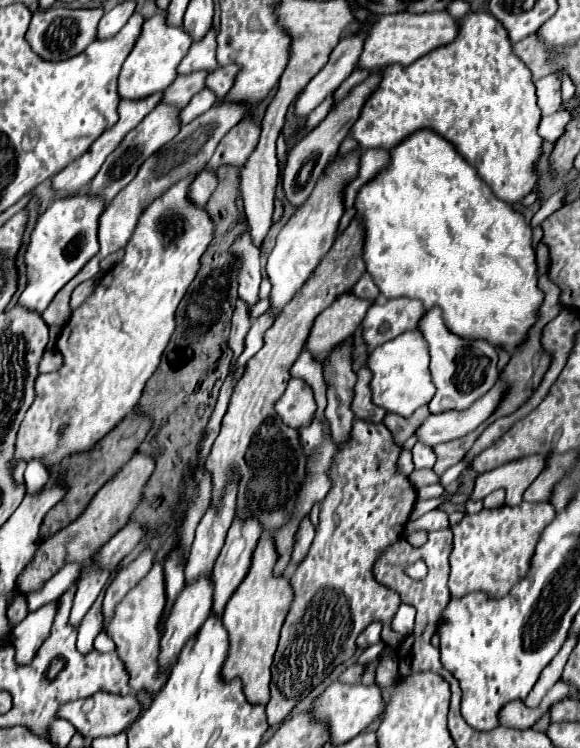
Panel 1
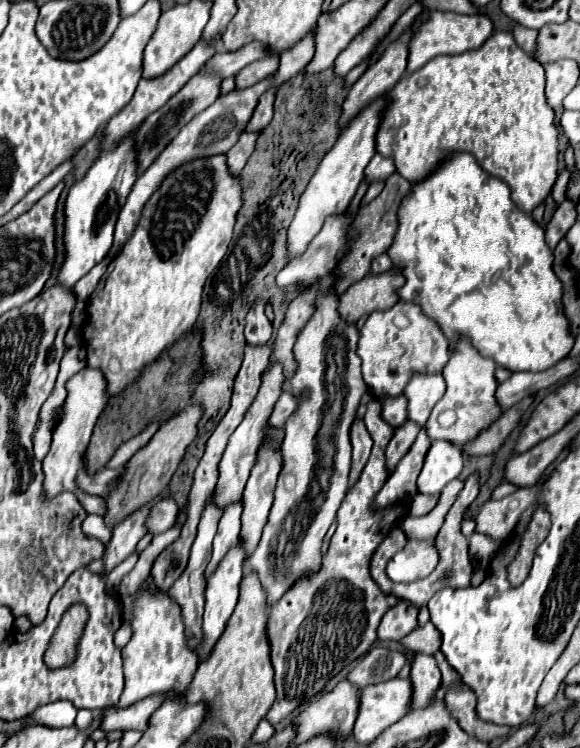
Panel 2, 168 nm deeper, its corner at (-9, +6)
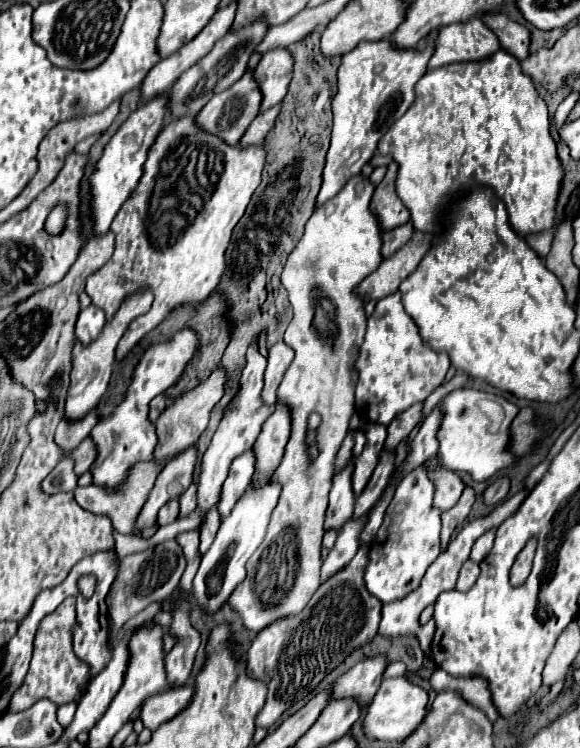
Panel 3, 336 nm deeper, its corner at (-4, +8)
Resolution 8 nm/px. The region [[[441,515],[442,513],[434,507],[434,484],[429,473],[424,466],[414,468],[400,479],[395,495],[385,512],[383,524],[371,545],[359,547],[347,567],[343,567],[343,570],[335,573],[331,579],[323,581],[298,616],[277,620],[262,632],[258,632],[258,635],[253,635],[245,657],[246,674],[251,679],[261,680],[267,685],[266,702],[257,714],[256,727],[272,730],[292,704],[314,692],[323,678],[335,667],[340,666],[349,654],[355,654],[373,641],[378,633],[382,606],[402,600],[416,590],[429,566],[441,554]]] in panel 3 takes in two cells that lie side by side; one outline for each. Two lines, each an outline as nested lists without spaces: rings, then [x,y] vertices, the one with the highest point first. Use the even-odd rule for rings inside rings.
[[[424,466],[414,468],[395,490],[373,542],[364,572],[365,589],[381,604],[402,600],[416,590],[441,551],[442,513],[434,507],[434,484]]]
[[[368,546],[359,547],[347,567],[320,584],[298,616],[277,620],[253,635],[245,657],[246,674],[267,685],[266,702],[257,714],[256,727],[272,730],[292,704],[314,692],[331,670],[340,666],[349,654],[371,643],[377,635],[384,605],[365,589],[368,555]]]

